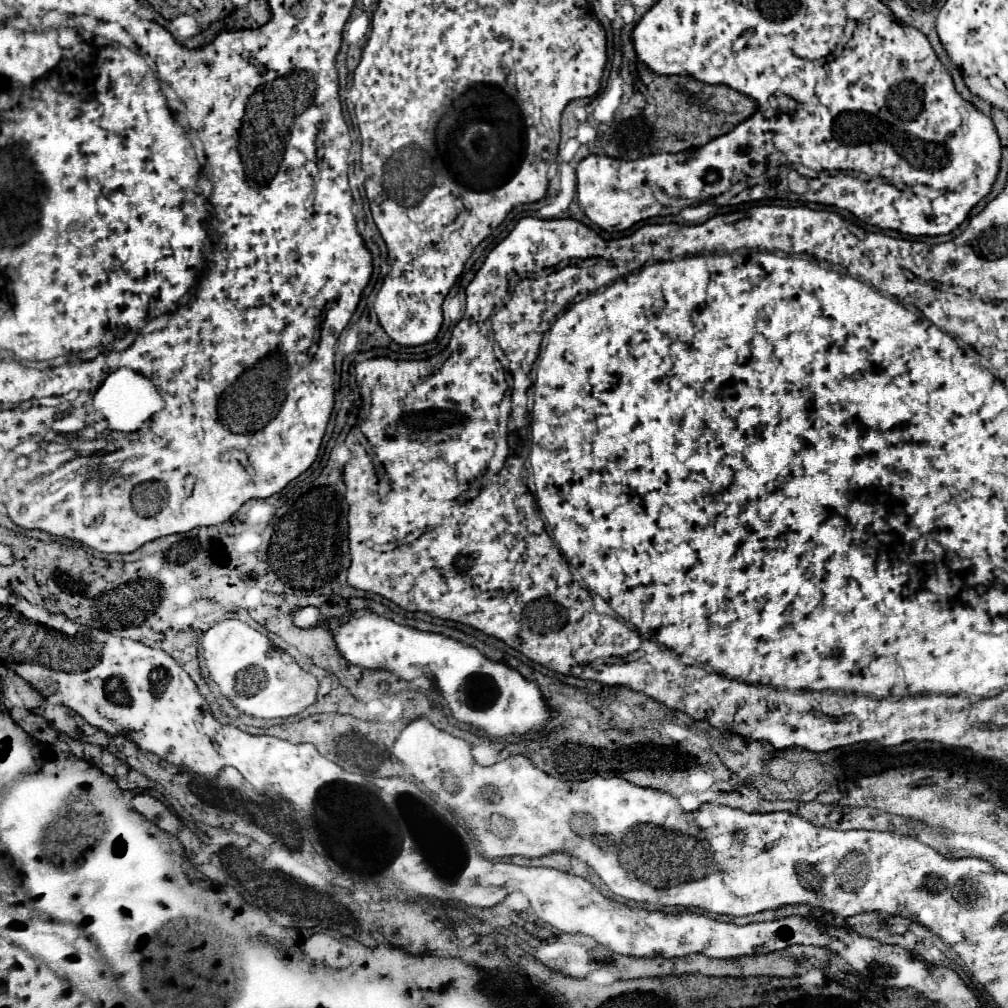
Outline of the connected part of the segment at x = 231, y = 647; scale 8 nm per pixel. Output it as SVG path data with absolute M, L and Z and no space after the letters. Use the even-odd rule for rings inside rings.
M232 618L212 626L202 638L202 654L210 678L244 714L258 718L288 718L314 704L318 680L302 670L288 652L276 648L266 634L254 630L246 622Z

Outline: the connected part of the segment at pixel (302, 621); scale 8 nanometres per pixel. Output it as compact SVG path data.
M306 606L306 608L298 608L296 614L294 614L294 624L300 626L300 628L310 628L314 624L324 624L324 620L320 618L318 610L312 608L312 606Z

